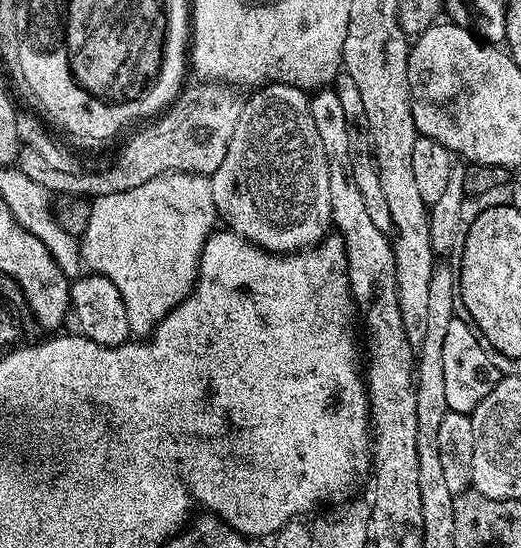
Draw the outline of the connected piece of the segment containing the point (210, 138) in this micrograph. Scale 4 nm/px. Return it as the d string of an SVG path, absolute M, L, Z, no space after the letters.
M222 82L196 83L189 88L186 86L178 94L177 100L157 119L159 121L150 122L149 127L131 138L110 167L95 173L60 172L37 149L26 143L21 146L16 166L27 179L34 180L50 194L78 194L90 199L129 191L164 173L184 172L210 176L223 163L223 156L230 145L238 116L242 114L245 99L238 94L238 90Z

